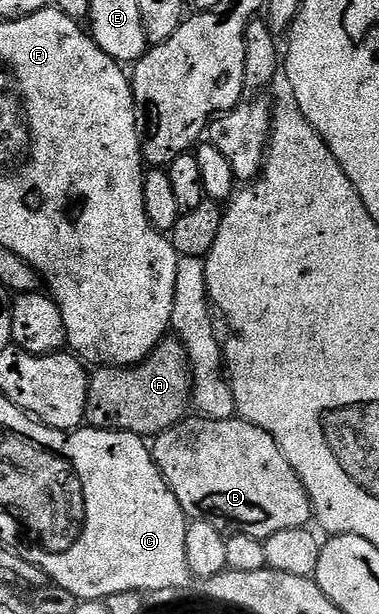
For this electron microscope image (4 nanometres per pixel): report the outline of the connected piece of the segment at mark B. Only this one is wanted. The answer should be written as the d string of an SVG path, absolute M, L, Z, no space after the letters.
M191 415L180 421L179 424L174 425L171 429L166 429L163 433L160 433L158 437L154 438L153 452L155 455L155 462L161 471L161 475L165 479L165 483L171 488L173 495L177 499L177 503L181 503L184 513L187 514L191 521L213 523L213 527L217 527L224 533L224 535L244 533L250 537L265 539L269 535L277 535L277 531L302 529L312 520L311 500L305 491L305 487L301 483L301 479L297 475L297 471L293 471L289 459L285 459L285 455L277 447L277 443L273 439L273 435L269 435L261 427L257 427L253 423L249 423L242 419L229 418L214 421L214 419L209 417Z

